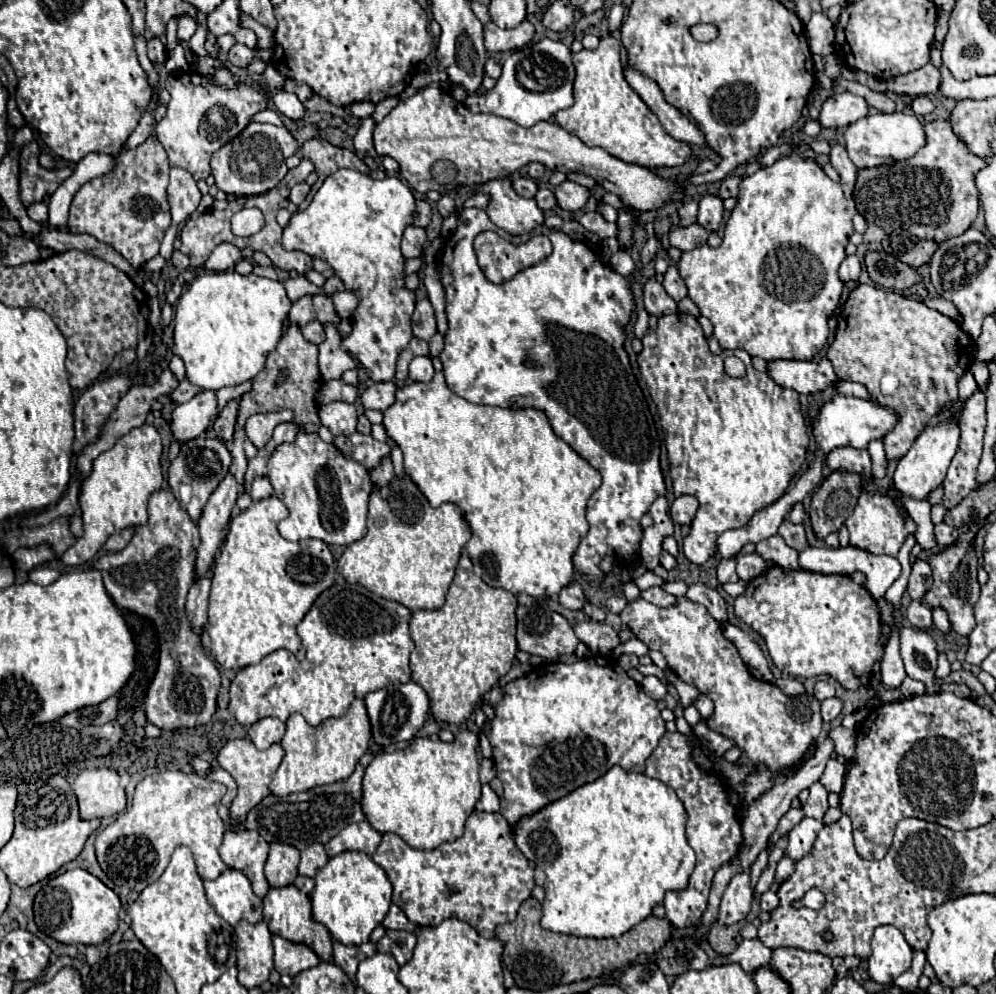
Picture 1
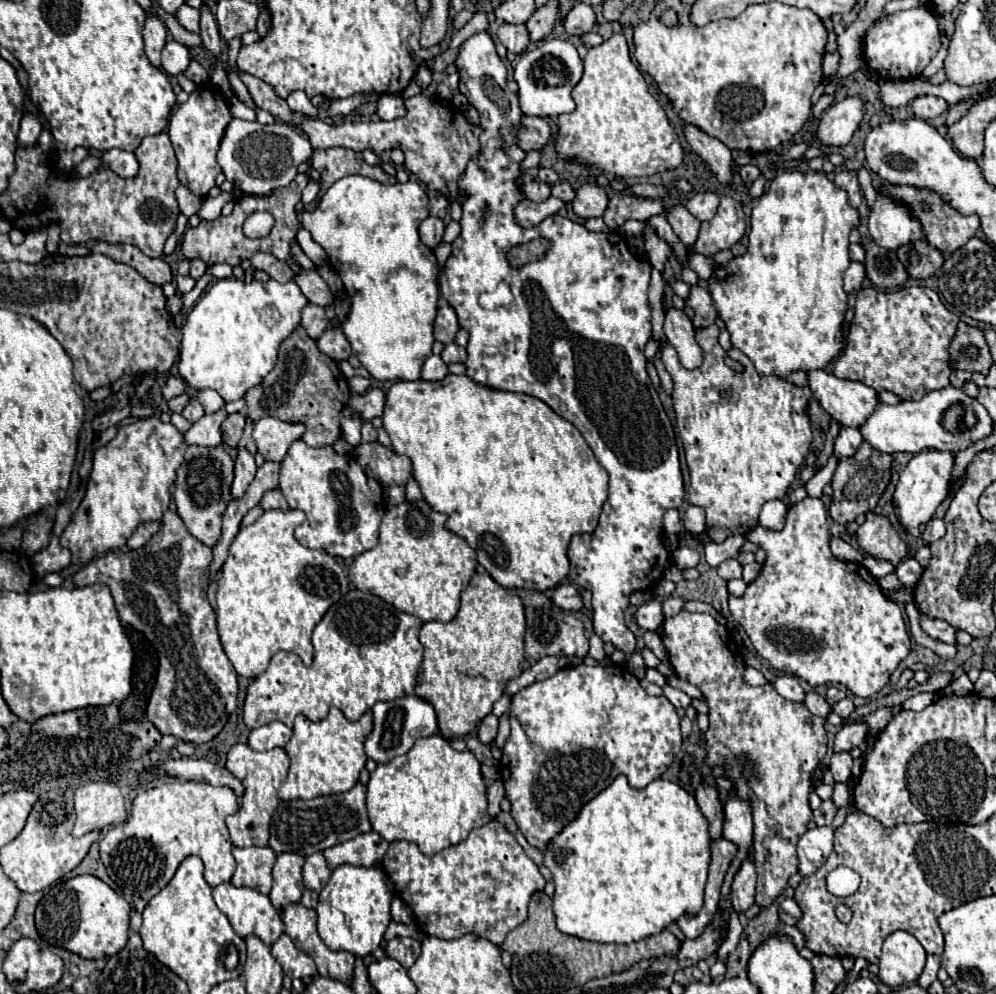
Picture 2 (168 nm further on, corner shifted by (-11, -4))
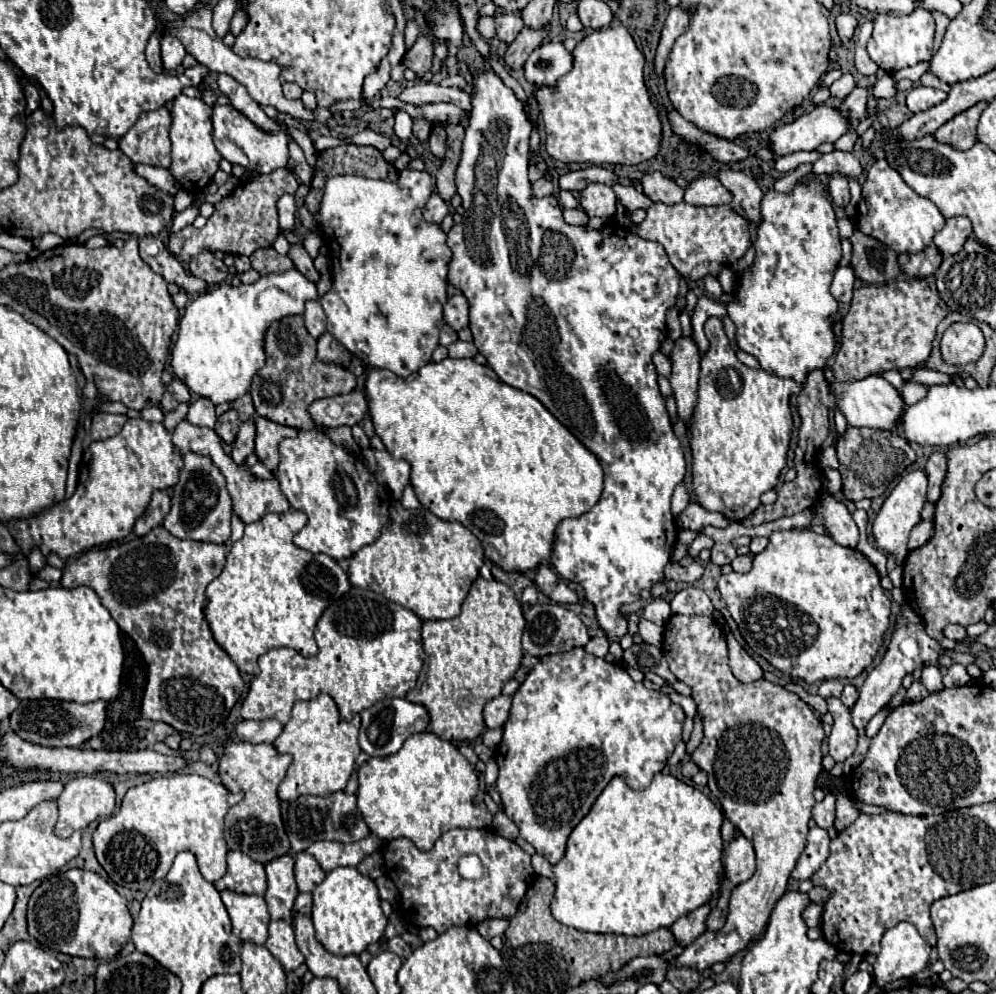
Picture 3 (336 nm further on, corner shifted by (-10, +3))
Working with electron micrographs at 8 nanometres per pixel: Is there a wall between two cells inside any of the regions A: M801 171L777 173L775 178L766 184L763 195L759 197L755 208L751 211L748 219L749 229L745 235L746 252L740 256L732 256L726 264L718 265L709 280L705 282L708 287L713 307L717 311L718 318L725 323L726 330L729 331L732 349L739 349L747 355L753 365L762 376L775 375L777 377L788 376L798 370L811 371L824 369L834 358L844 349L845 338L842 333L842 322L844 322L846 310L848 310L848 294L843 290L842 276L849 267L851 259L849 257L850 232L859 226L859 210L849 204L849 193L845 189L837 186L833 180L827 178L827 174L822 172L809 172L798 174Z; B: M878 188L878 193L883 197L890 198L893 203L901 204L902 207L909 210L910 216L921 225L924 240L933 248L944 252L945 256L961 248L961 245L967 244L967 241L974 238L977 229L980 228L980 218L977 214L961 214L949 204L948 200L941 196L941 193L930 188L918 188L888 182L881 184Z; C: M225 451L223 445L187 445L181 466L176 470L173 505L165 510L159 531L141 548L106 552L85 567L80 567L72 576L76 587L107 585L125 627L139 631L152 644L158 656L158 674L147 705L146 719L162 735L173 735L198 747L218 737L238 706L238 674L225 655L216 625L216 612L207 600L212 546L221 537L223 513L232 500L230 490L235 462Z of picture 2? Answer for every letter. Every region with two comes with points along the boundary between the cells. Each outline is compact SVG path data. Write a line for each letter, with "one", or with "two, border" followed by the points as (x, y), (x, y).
A: one
B: one
C: two, border (174, 505), (184, 525), (211, 547)

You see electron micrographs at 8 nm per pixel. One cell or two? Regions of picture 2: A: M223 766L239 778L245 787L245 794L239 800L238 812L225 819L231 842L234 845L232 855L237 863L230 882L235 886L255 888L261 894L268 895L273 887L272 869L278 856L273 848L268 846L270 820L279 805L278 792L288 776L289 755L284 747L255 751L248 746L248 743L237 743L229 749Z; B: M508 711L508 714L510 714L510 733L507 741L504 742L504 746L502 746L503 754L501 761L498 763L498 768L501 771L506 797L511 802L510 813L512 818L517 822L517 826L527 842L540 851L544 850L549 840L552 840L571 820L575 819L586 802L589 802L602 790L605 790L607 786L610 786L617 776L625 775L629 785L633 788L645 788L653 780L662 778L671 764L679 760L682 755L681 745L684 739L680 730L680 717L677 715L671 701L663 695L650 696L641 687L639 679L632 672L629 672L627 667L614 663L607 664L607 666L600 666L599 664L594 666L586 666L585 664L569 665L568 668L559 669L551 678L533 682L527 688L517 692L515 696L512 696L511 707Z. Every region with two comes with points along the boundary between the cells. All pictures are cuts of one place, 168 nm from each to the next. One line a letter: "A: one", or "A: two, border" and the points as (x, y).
A: two, border (267, 846), (250, 846), (234, 847)
B: one

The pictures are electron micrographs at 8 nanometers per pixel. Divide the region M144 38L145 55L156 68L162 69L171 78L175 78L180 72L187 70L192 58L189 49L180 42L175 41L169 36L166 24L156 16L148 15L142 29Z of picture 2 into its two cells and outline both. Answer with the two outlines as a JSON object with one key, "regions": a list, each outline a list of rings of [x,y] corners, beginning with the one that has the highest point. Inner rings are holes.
{"regions":[[[[148,15],[142,29],[145,55],[156,68],[160,68],[160,55],[170,37],[166,24],[156,16]]],[[[169,37],[160,55],[160,69],[171,78],[187,70],[192,58],[189,49]]]]}

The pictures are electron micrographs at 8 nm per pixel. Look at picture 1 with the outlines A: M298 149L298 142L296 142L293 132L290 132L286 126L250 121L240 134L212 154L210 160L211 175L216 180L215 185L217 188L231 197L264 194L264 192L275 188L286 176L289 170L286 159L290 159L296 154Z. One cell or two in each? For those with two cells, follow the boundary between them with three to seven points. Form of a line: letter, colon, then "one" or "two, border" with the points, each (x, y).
A: one

